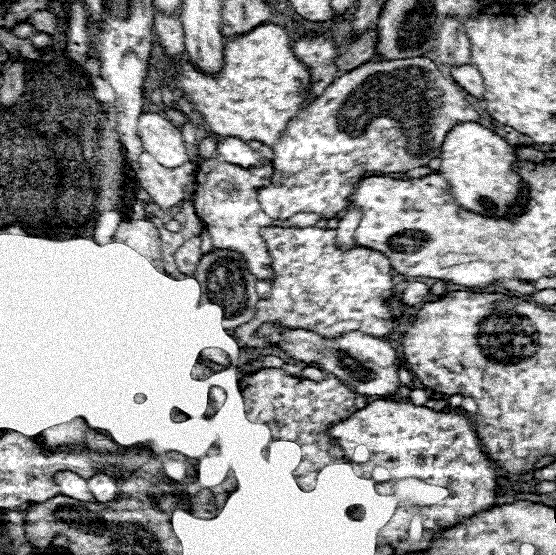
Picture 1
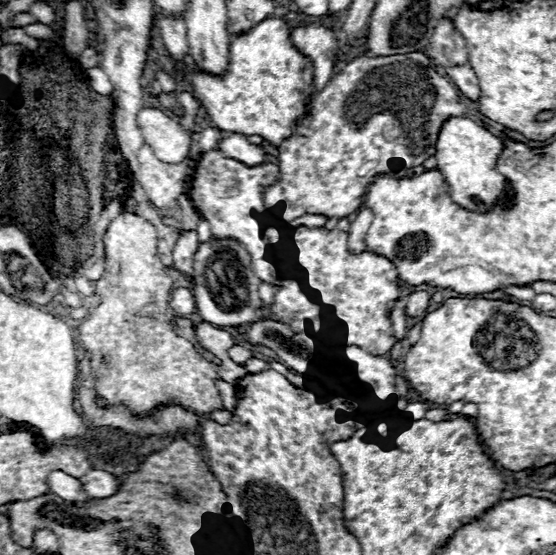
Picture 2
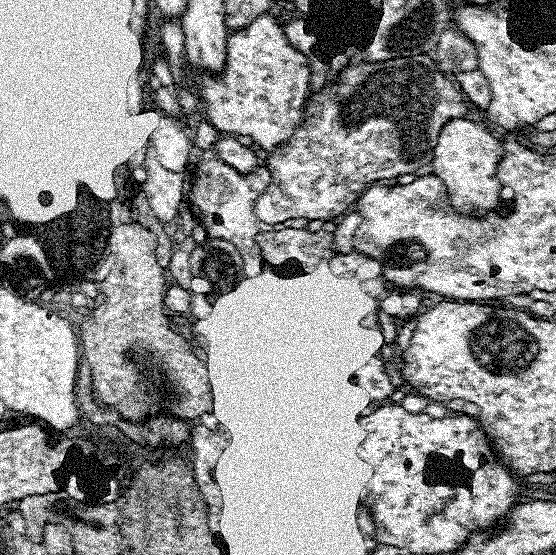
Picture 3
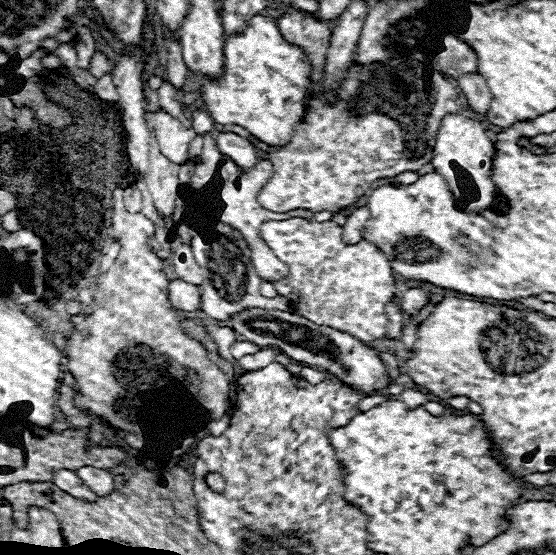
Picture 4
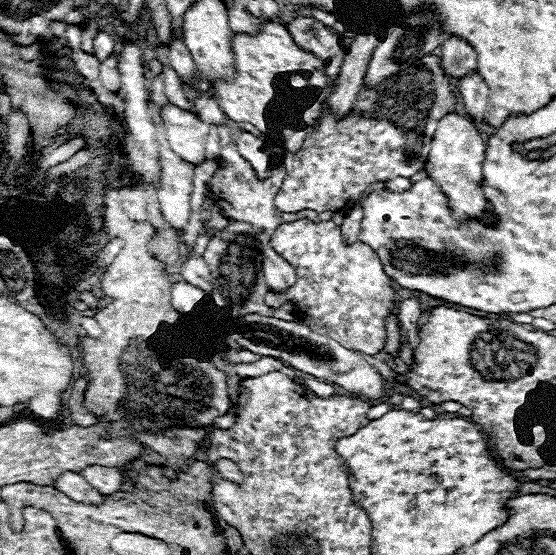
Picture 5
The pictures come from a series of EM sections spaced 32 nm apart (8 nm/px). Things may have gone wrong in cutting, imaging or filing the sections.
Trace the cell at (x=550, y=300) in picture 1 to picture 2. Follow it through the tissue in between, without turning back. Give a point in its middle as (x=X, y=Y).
(x=546, y=302)

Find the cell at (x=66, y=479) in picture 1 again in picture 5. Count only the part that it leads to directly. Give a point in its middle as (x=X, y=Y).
(x=78, y=490)

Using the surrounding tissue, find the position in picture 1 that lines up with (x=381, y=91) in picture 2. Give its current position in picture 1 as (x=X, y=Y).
(x=383, y=95)

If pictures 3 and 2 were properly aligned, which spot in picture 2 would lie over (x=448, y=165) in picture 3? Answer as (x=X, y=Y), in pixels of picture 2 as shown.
(x=448, y=157)

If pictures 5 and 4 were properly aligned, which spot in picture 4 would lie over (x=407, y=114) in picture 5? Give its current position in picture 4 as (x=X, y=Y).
(x=404, y=108)

